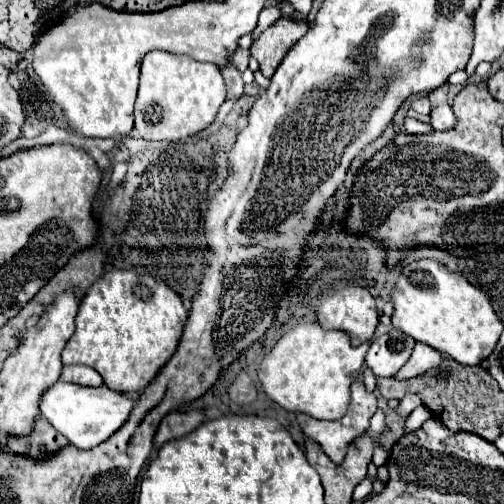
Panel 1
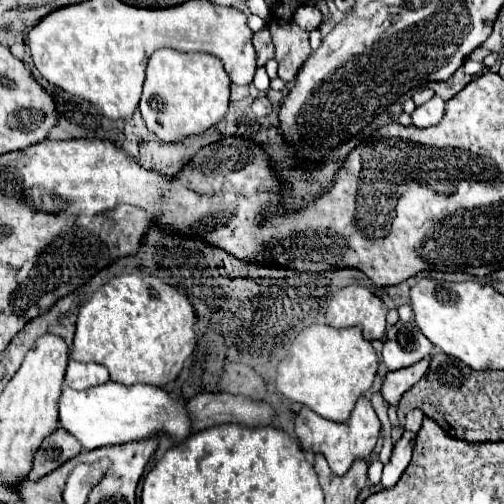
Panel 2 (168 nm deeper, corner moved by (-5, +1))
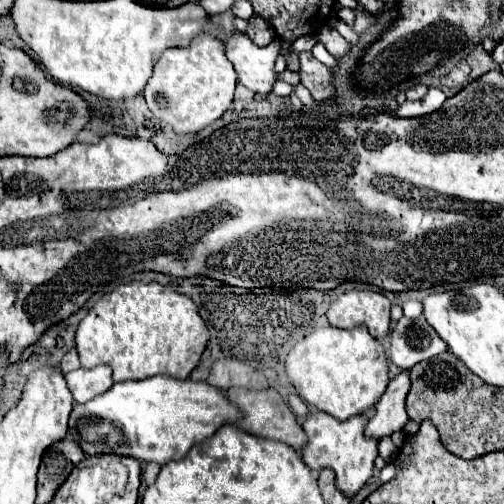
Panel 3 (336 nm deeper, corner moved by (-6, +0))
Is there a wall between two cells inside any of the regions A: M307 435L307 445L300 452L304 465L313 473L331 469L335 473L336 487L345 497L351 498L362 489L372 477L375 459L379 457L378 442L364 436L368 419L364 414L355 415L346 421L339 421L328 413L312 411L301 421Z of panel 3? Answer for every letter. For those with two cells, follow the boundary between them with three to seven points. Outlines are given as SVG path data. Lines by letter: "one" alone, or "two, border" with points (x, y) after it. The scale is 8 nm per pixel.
A: one

